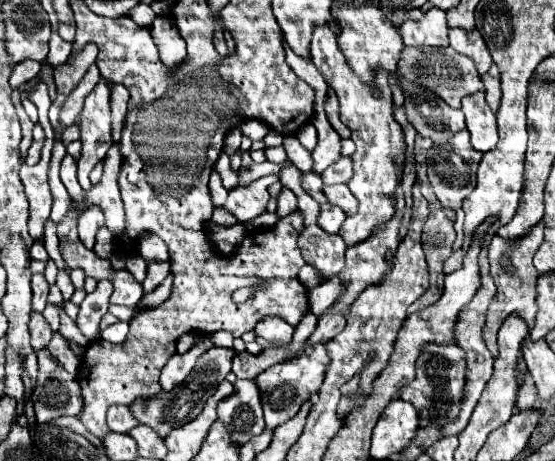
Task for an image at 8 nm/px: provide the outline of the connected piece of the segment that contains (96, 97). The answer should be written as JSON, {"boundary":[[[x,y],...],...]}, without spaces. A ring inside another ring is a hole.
{"boundary":[[[101,79],[97,87],[89,93],[85,99],[83,111],[81,111],[81,159],[79,165],[79,185],[83,191],[91,191],[89,173],[91,169],[105,159],[109,147],[113,145],[111,139],[111,91],[107,87],[107,81]]]}

